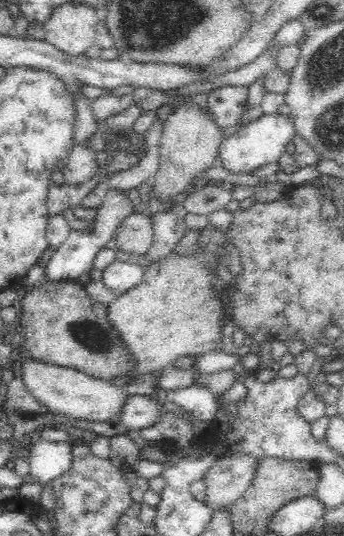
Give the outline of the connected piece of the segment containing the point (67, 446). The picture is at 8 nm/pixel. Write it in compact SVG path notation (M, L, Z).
M38 439L29 448L26 461L30 465L30 473L35 481L49 483L69 469L72 463L71 443Z

